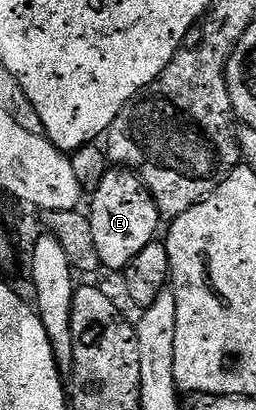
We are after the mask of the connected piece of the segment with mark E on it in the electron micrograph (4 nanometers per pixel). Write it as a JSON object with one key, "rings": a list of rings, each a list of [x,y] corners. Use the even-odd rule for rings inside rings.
{"rings":[[[111,167],[91,197],[94,198],[90,201],[88,216],[92,223],[92,237],[96,239],[96,251],[107,270],[125,271],[128,263],[132,263],[132,259],[159,236],[160,214],[154,196],[131,169]]]}

